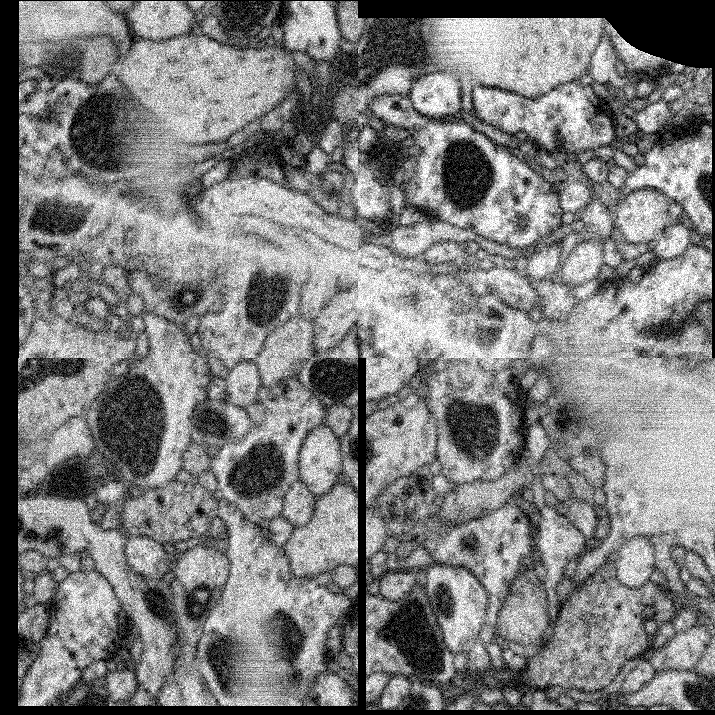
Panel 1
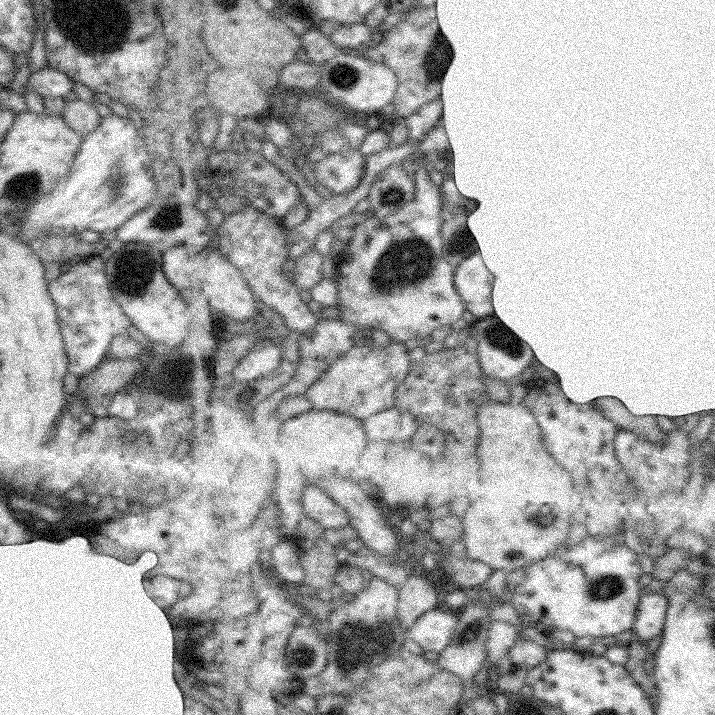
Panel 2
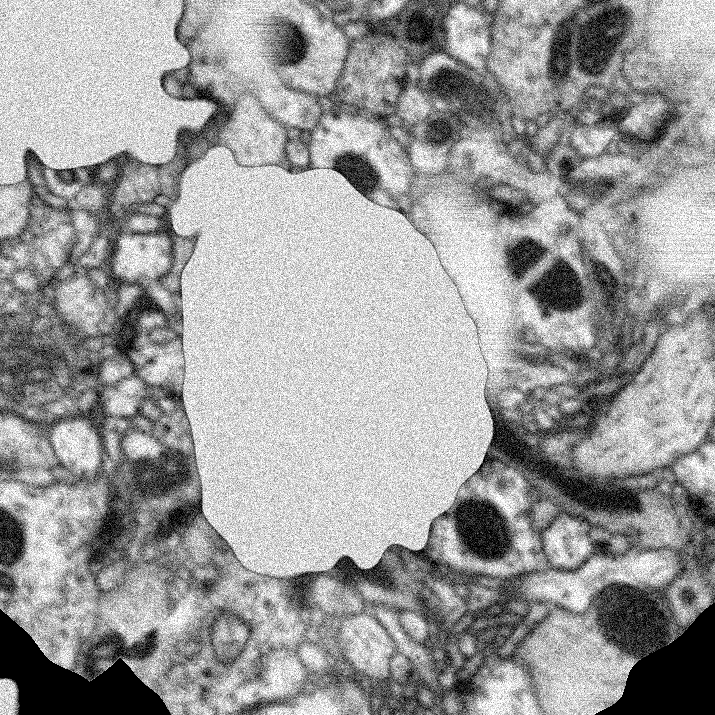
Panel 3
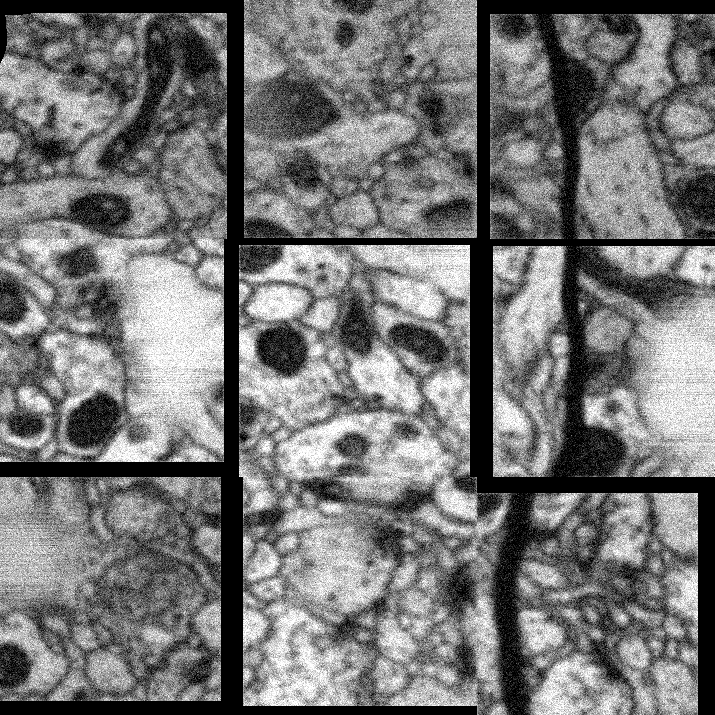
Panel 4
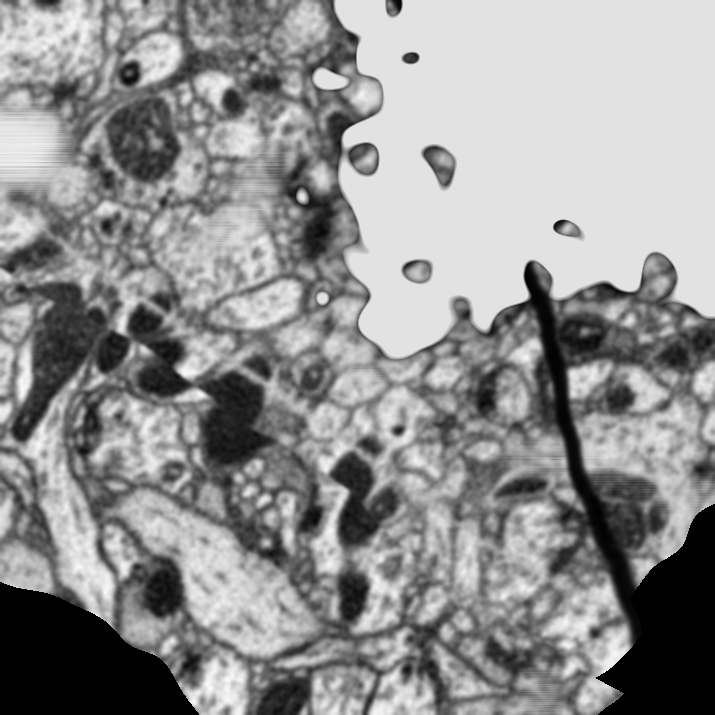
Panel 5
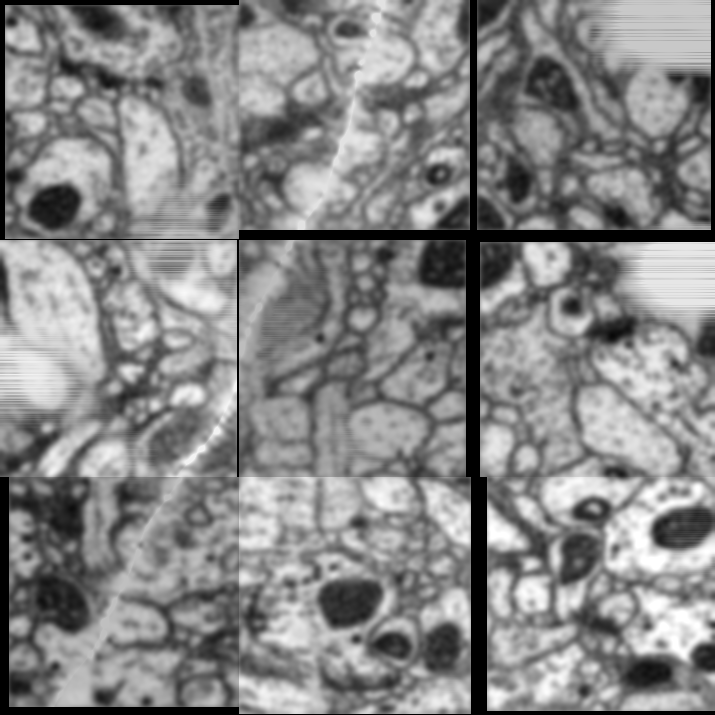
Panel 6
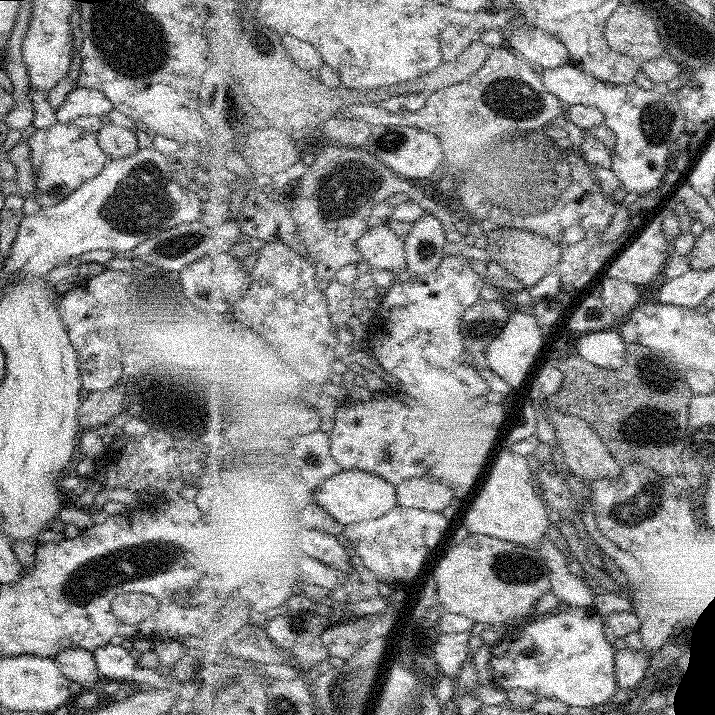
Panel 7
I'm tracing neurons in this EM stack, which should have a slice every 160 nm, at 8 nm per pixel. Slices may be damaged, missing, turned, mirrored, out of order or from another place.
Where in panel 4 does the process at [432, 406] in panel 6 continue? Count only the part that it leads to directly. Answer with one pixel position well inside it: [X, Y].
[218, 272]

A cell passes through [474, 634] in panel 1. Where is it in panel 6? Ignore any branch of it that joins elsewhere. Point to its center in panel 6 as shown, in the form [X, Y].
[548, 254]

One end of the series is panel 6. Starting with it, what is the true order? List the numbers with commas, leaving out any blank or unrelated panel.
6, 2, 7, 5, 3, 4, 1

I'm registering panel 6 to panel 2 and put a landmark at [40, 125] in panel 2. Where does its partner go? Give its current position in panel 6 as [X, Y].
[69, 138]

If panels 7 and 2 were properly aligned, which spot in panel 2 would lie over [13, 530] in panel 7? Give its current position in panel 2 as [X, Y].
[29, 526]

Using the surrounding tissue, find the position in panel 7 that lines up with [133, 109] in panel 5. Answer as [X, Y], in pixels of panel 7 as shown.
[366, 162]

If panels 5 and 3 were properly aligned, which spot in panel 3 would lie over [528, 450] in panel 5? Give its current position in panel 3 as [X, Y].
[533, 145]

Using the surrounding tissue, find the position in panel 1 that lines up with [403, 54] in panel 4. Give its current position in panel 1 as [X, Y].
[93, 315]

